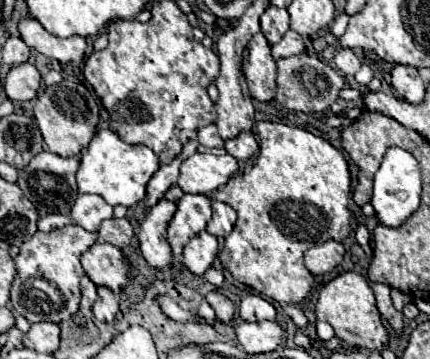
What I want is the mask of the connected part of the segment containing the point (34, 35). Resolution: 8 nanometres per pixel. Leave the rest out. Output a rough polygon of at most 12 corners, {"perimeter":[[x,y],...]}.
{"perimeter":[[22,18],[22,40],[60,64],[84,58],[82,36],[58,38],[36,18]]}

